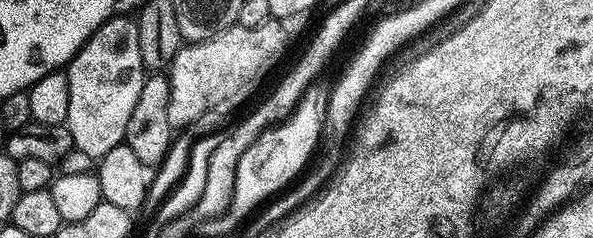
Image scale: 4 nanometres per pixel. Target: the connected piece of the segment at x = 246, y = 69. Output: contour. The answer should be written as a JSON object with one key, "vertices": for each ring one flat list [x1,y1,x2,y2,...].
{"vertices":[[279,20,257,24,257,28,236,24,203,42,180,46,169,67,169,124,172,131,183,130,205,112,213,109,231,112,234,106,241,105,282,60,287,50,287,30,283,26,286,25]]}

